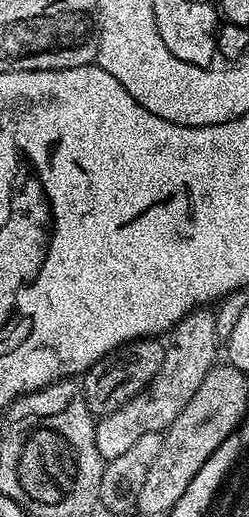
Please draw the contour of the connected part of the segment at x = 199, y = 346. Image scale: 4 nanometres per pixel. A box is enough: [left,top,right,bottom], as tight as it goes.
[96,307,217,463]

